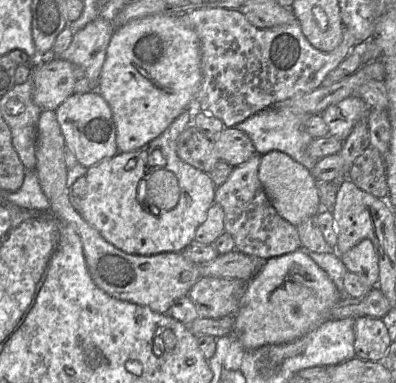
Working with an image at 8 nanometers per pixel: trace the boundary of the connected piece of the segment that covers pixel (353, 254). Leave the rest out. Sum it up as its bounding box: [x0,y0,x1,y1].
[340,239,379,288]

